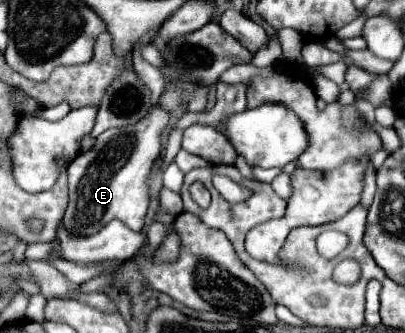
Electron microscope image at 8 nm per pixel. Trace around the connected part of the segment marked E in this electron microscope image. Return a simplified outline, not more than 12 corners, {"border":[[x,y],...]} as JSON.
{"border":[[169,115],[101,133],[67,169],[61,221],[143,227]]}

